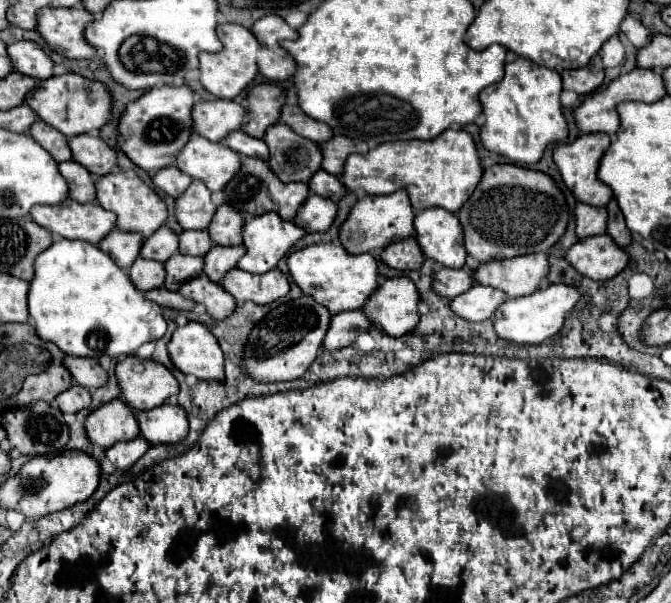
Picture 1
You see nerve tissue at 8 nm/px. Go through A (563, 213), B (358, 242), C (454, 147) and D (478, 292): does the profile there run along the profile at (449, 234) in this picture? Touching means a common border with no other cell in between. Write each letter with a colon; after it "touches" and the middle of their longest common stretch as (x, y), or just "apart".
A: touches (461, 235)
B: touches (413, 224)
C: touches (437, 208)
D: apart

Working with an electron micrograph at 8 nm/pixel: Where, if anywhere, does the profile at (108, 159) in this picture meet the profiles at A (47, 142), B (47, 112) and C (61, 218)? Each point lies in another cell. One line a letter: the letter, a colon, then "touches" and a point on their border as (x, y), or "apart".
A: touches (69, 149)
B: touches (83, 133)
C: apart

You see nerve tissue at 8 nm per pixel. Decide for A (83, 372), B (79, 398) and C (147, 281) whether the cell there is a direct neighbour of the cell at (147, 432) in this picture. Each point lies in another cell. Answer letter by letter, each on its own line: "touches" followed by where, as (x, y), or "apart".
A: apart
B: apart
C: apart

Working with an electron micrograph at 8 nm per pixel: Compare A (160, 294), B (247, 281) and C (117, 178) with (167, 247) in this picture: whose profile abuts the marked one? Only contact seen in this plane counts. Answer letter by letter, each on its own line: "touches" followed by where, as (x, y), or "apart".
A: apart
B: apart
C: touches (154, 231)

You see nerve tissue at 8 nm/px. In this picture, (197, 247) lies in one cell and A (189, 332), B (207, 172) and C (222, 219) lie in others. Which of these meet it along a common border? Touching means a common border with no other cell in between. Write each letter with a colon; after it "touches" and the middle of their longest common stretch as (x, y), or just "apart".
A: apart
B: apart
C: touches (209, 237)

